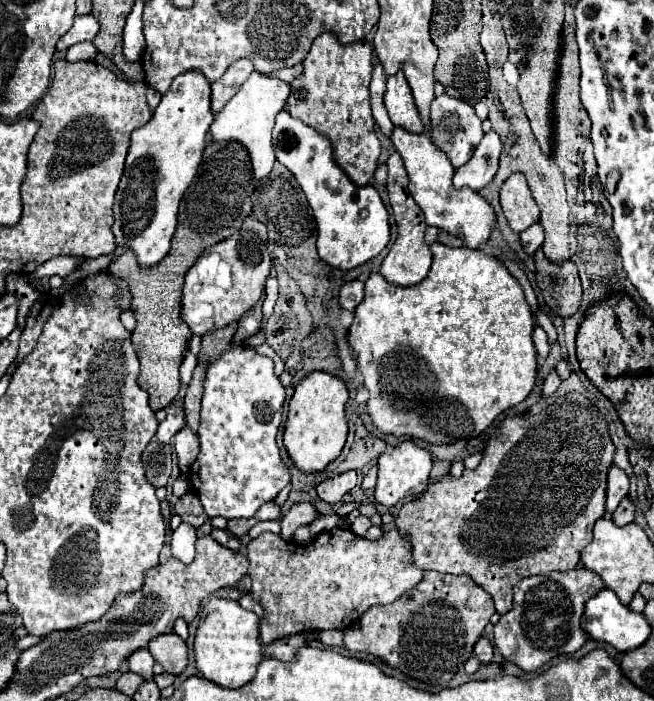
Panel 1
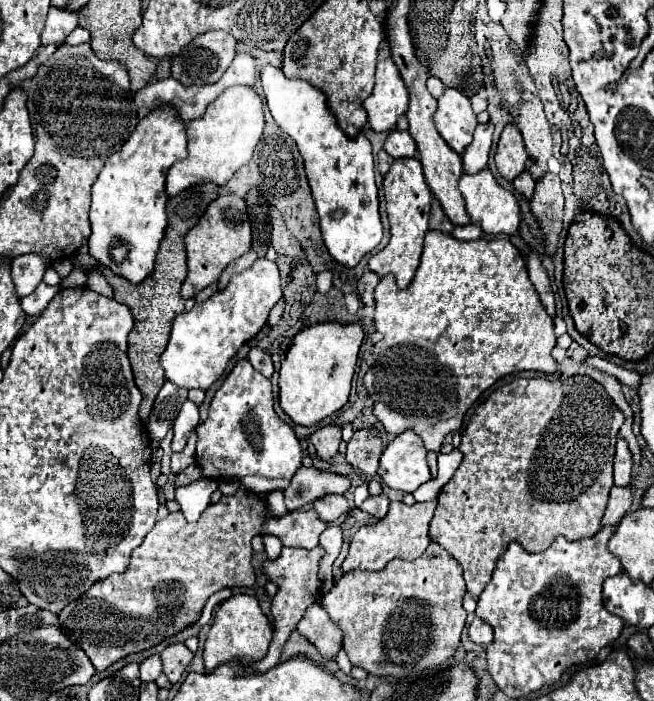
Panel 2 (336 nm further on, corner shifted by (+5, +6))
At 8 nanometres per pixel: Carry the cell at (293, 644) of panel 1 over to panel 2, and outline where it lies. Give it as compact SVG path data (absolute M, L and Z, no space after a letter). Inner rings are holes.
M314 602L298 622L298 632L316 646L322 658L336 658L342 648L342 630L338 624L328 616L324 606Z

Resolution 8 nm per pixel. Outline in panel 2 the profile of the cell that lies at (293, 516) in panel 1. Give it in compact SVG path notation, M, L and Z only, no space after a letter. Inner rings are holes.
M330 494L330 496L322 496L318 498L314 504L314 510L318 512L318 516L322 520L336 520L340 518L342 514L346 514L350 510L350 504L344 496L338 496L338 494Z

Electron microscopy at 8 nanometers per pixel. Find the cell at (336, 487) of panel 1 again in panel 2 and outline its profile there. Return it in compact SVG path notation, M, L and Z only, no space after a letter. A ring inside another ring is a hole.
M328 424L328 426L322 426L318 428L312 436L310 436L310 442L314 444L318 456L322 460L330 460L332 456L336 456L338 452L338 444L340 444L340 426L338 424Z

